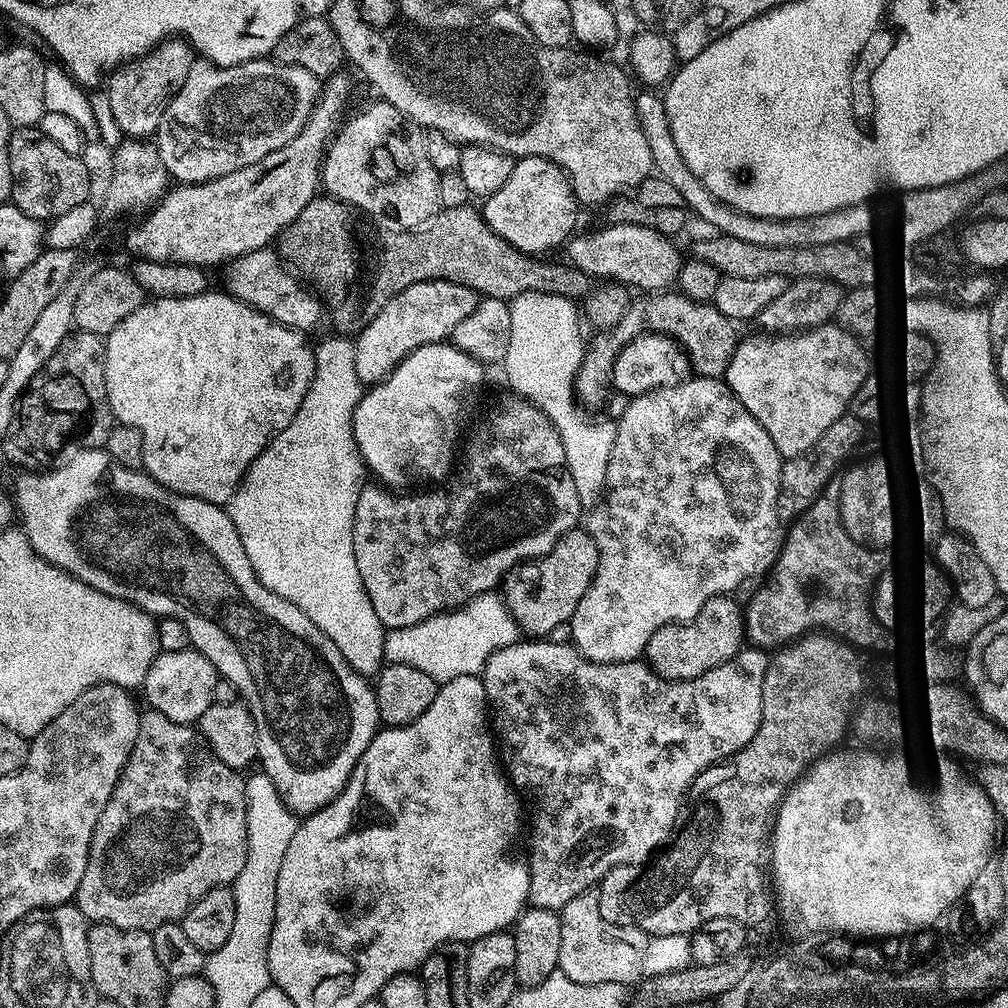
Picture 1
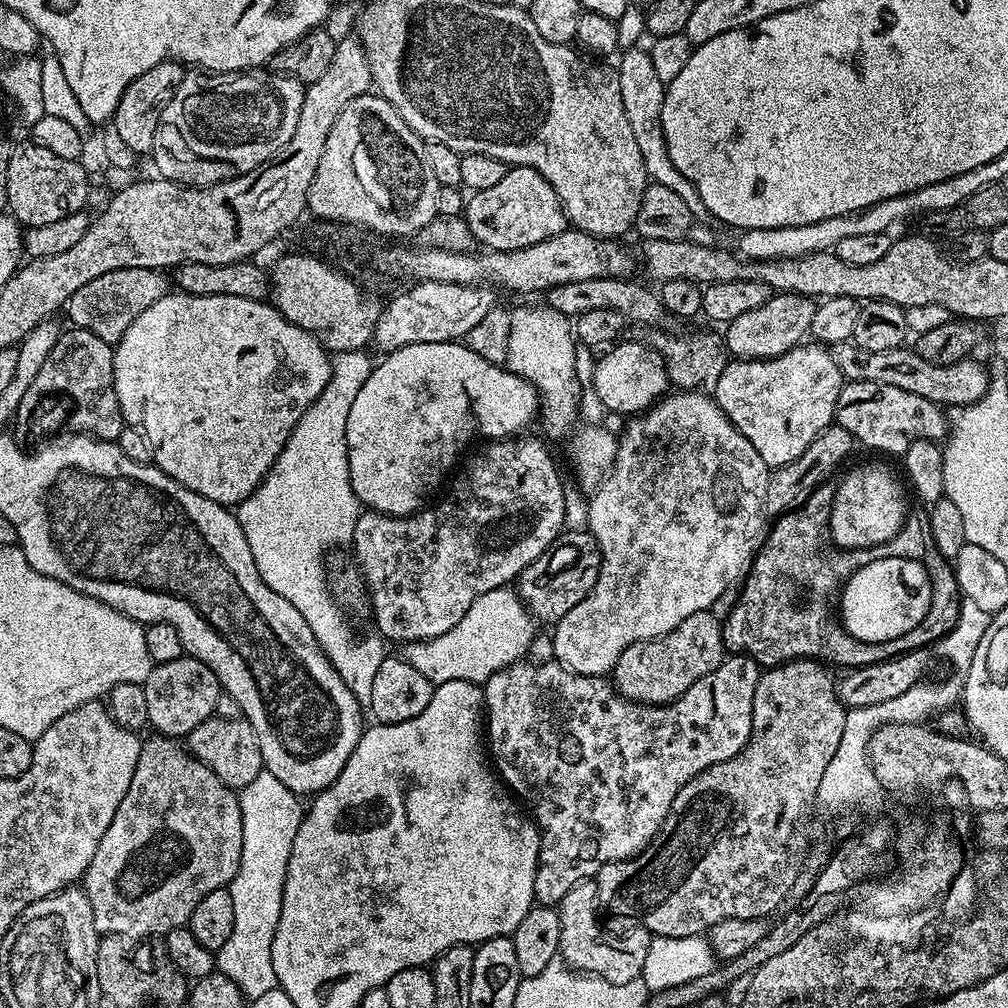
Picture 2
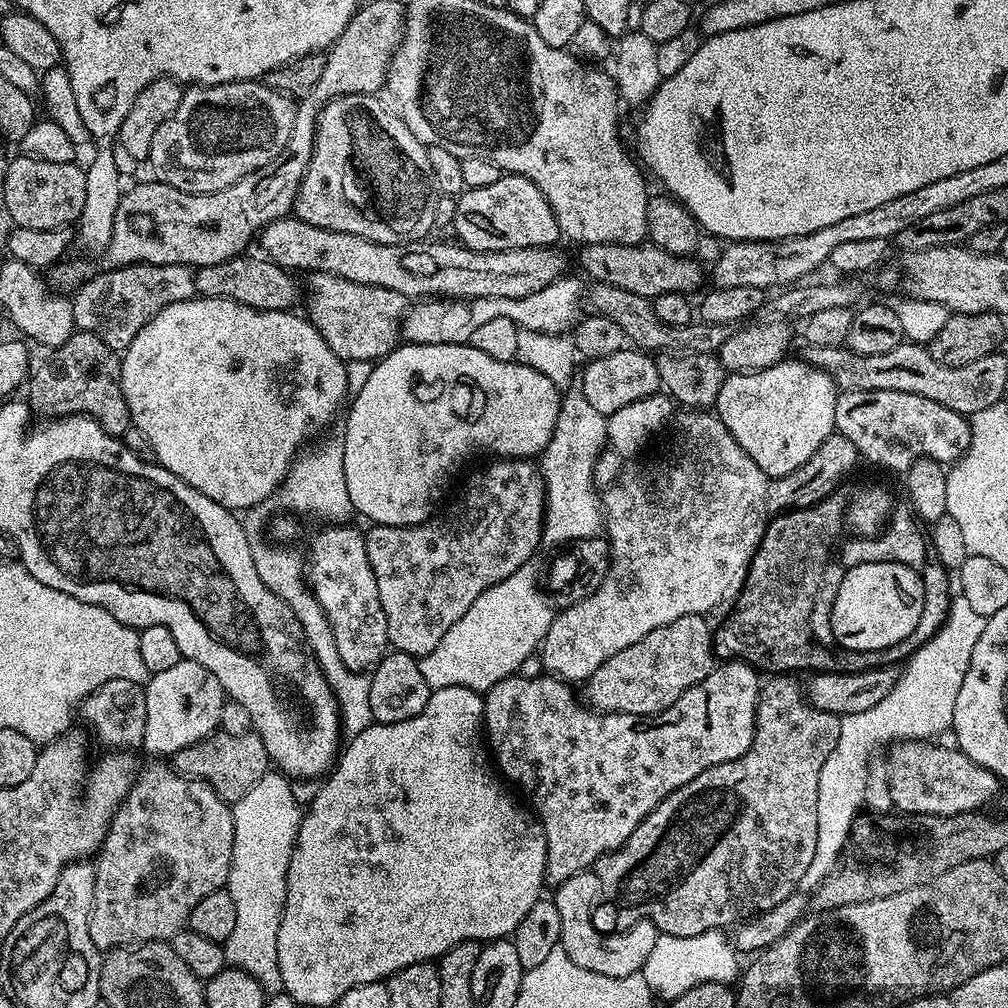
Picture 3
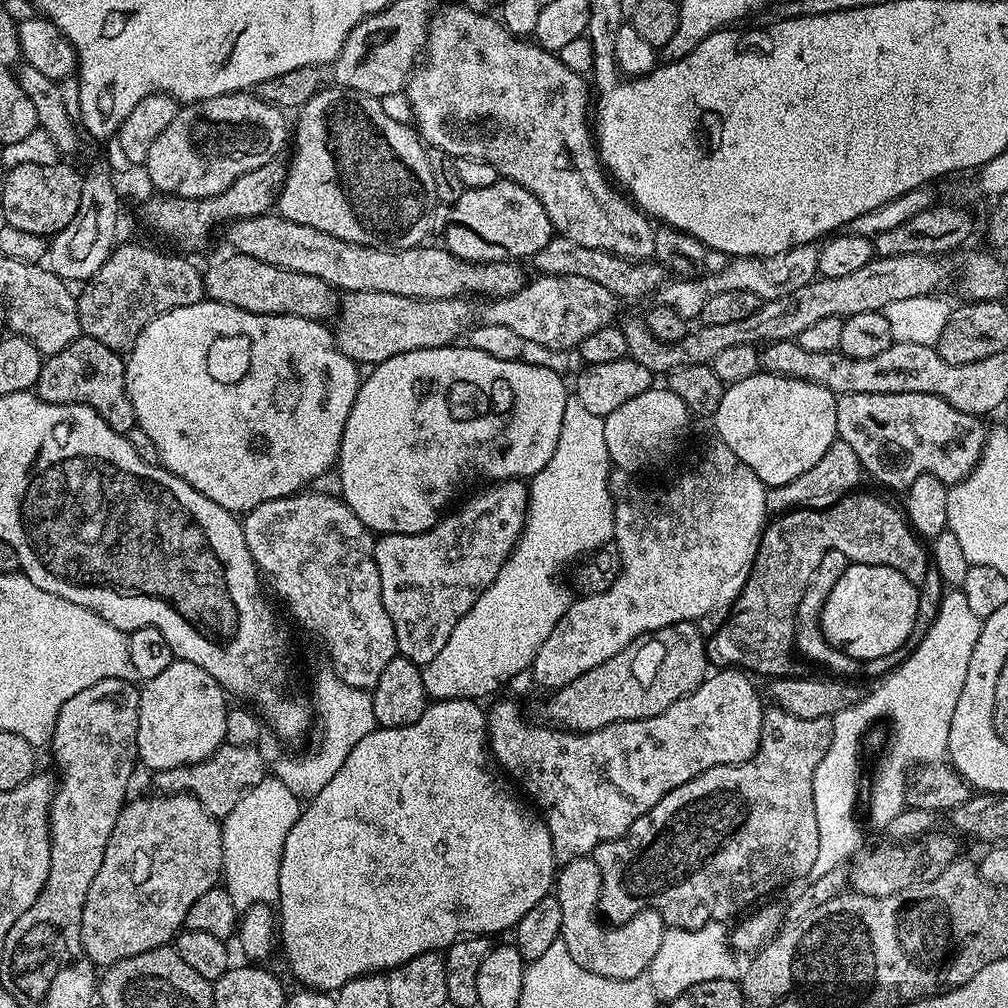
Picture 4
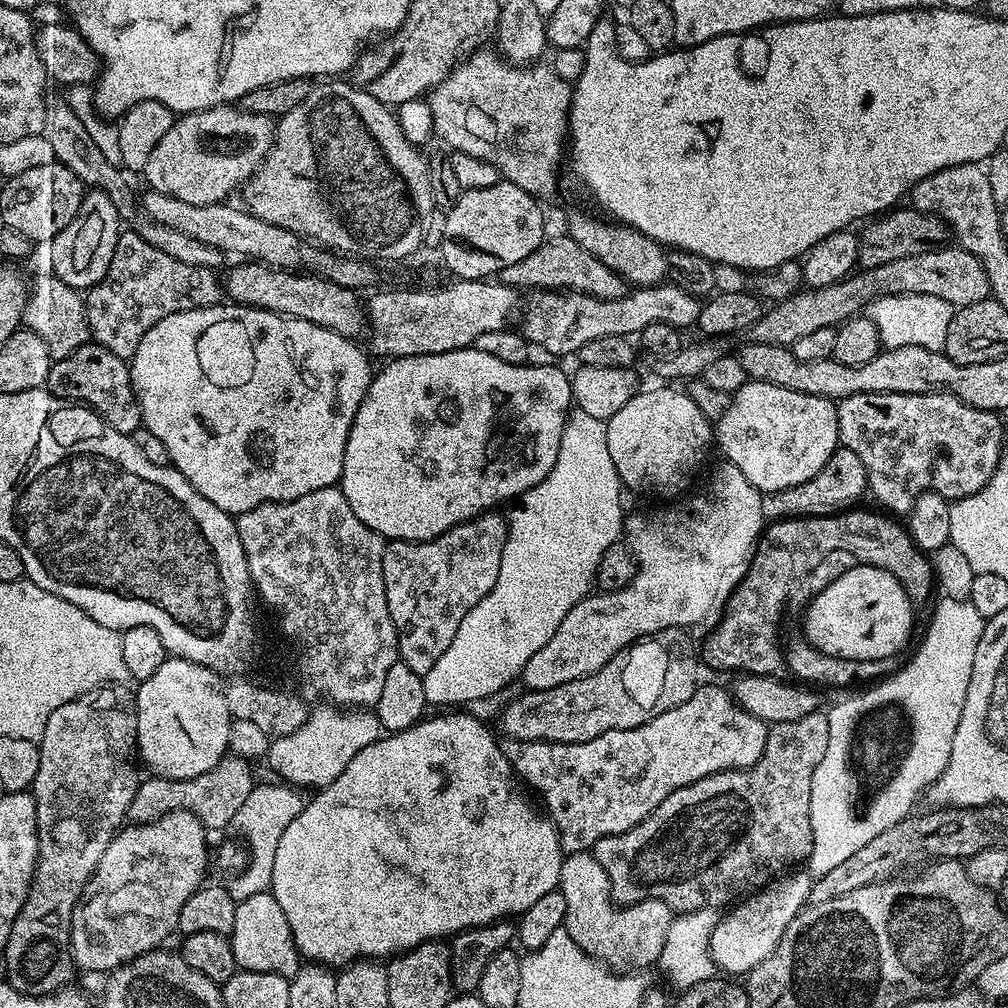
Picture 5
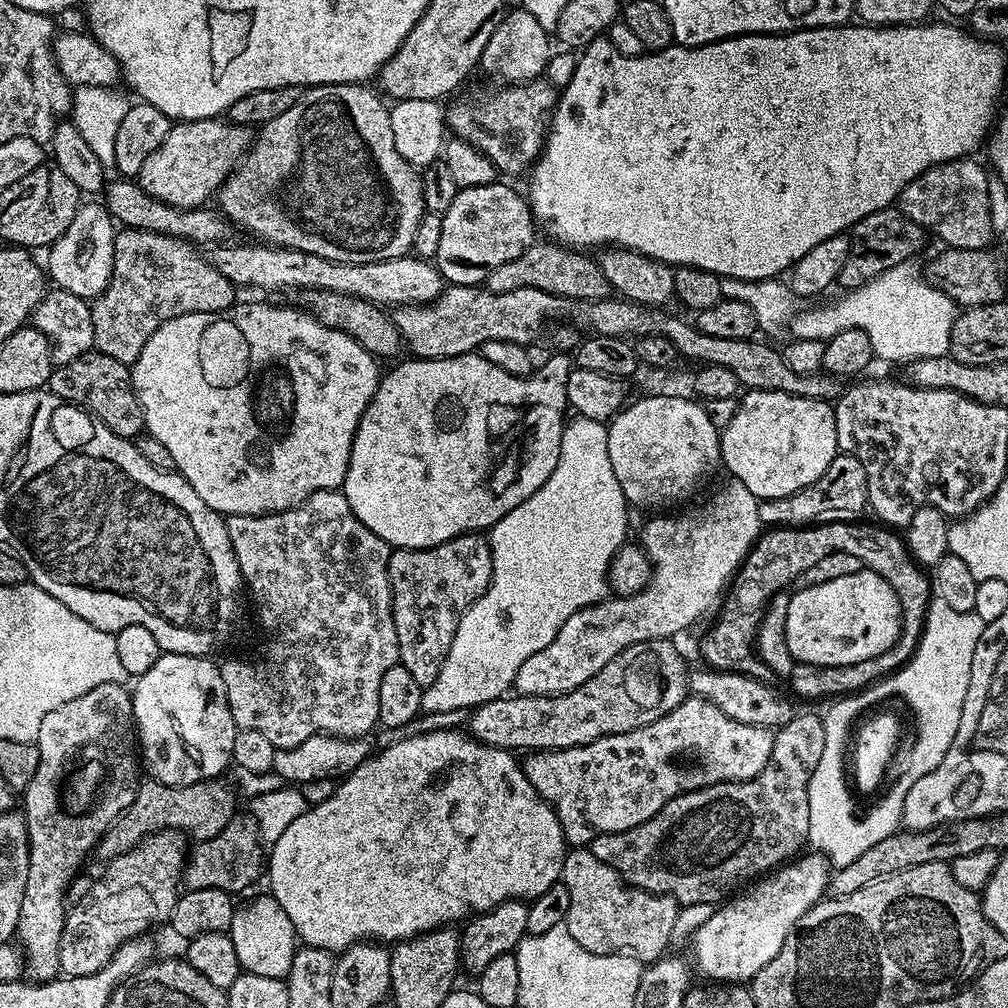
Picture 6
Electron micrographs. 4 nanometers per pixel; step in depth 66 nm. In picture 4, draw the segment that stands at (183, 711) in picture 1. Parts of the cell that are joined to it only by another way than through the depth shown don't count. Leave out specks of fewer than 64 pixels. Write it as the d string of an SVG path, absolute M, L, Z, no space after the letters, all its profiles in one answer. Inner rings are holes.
M173 659L170 666L166 666L166 670L162 670L162 674L158 674L158 678L150 678L143 681L140 688L140 709L138 710L138 738L136 739L136 755L139 763L144 764L148 768L152 768L153 773L168 772L172 768L186 768L189 764L197 764L202 762L206 757L213 756L220 748L220 745L225 743L224 735L226 734L226 714L228 713L230 704L226 699L226 693L221 688L214 677L206 674L206 670L202 670L202 666L194 666L194 662L186 662L185 660Z

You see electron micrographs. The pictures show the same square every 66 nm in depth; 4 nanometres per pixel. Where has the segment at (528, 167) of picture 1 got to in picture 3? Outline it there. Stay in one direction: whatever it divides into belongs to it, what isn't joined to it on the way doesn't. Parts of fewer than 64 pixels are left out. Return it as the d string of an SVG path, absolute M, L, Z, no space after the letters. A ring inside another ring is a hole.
M502 174L498 182L490 186L478 186L460 193L456 201L456 213L450 225L451 231L456 231L455 239L470 250L493 252L494 250L514 250L515 248L547 248L555 245L556 239L561 239L562 233L558 222L552 213L550 202L525 176Z

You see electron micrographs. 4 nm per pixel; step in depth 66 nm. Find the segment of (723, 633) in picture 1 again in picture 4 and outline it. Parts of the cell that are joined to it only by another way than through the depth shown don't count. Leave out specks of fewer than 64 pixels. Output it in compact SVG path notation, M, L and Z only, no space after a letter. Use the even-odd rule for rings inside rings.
M683 620L647 636L639 636L602 666L578 674L574 682L555 689L544 704L543 719L570 732L593 732L623 720L641 720L662 714L674 702L689 696L709 675L710 652L699 623Z

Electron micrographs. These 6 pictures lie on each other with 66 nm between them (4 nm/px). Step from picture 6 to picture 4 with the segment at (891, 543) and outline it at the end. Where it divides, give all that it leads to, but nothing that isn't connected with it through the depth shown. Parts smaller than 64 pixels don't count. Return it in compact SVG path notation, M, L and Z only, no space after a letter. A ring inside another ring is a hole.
M861 490L853 491L847 496L843 496L842 499L829 503L827 506L817 510L814 508L798 508L795 510L785 511L783 514L785 516L780 516L776 521L769 523L765 527L764 535L760 537L760 545L758 546L758 554L754 558L754 566L750 570L750 574L746 578L746 582L742 586L740 595L732 601L730 605L730 611L728 617L724 620L724 625L717 630L713 636L710 636L710 652L713 657L716 656L728 666L735 666L749 674L755 674L757 677L768 676L767 678L779 678L781 676L790 676L793 675L794 668L792 668L792 656L794 660L794 621L796 619L796 611L800 609L800 603L804 601L804 591L808 588L808 583L810 578L814 578L814 570L818 570L818 562L822 562L822 558L830 550L834 550L832 544L836 546L836 540L840 540L840 536L852 536L852 528L856 528L856 524L860 524L860 520L864 520L864 524L868 524L868 520L872 520L872 516L892 516L892 512L888 512L888 503L887 499L882 498L879 500L876 496L871 496L868 492L860 492Z

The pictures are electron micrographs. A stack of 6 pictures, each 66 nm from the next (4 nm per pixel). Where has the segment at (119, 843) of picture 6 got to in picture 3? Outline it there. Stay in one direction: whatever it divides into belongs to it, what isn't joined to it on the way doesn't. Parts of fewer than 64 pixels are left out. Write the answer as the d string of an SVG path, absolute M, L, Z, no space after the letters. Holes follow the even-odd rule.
M215 731L205 740L184 748L171 757L171 767L182 776L192 776L195 780L205 780L224 800L235 802L270 770L270 761L262 738L252 732L246 734L226 734Z

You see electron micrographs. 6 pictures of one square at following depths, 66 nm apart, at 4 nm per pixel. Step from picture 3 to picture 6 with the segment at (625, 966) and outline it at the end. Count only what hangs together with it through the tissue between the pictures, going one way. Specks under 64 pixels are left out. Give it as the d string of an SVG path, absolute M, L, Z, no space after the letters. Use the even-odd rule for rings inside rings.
M584 846L573 847L565 855L562 883L570 890L566 923L578 946L594 954L629 956L644 966L656 963L669 951L678 911L673 896L656 896L653 892L633 888Z

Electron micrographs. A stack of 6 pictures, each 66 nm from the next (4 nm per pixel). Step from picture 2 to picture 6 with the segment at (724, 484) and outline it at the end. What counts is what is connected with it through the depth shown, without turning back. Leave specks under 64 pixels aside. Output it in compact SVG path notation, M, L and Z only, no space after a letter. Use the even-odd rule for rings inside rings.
M729 479L727 483L721 492L712 496L712 512L716 516L656 514L653 520L646 521L638 543L652 564L652 576L647 586L633 596L605 598L594 606L578 610L578 614L570 614L570 618L562 622L562 630L554 634L554 642L550 642L546 650L538 650L538 654L530 654L530 658L522 662L516 675L515 691L522 696L557 696L560 692L569 692L582 686L586 678L594 678L594 674L598 674L598 670L602 670L610 658L622 654L622 650L635 644L644 644L647 640L676 638L679 632L686 631L699 616L706 615L708 611L711 613L717 607L722 593L740 571L740 565L752 545L762 535L762 525L758 518L760 501L754 494L750 494L750 490L746 490L746 486L742 486L742 482Z

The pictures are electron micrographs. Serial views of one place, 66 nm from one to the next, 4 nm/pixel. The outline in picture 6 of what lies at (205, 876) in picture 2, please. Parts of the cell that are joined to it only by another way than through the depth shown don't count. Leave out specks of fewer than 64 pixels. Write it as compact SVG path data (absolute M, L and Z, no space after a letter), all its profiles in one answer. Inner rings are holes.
M156 832L147 836L129 852L107 861L104 873L84 892L76 905L67 909L64 929L58 950L58 962L64 976L89 976L106 966L110 958L127 940L134 940L148 934L155 924L167 925L172 918L176 897L182 891L182 877L186 867L186 837L182 832Z

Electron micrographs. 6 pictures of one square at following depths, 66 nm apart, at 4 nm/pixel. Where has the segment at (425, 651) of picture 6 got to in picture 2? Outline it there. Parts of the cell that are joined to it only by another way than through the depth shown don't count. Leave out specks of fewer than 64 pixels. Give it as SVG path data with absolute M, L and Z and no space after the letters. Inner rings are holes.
M532 434L506 440L493 440L465 466L441 504L425 506L410 516L383 516L361 511L354 526L350 548L356 551L354 563L364 578L370 612L376 619L375 631L385 641L411 642L446 634L450 626L462 622L462 614L482 594L511 585L520 571L551 549L565 527L564 494L560 472L548 448Z

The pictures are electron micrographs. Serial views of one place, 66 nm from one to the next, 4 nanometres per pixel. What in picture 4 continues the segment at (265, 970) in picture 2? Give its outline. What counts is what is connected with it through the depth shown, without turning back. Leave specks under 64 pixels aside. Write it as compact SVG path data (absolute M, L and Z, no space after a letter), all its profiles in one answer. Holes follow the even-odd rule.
M265 778L254 786L222 818L224 833L224 871L222 886L234 898L238 906L252 904L275 905L280 899L280 867L286 846L286 836L298 822L302 811L302 801L290 789L282 786L282 782L275 778Z

